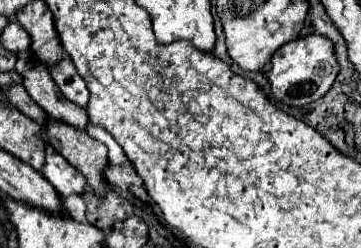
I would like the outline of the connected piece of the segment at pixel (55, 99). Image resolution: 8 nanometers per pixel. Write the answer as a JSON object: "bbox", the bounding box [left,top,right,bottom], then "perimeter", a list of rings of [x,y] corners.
{"bbox":[17,53,89,129],"perimeter":[[[27,53],[17,55],[17,73],[25,77],[25,89],[33,97],[35,103],[39,103],[41,109],[53,119],[61,119],[63,123],[73,123],[73,127],[85,129],[89,123],[87,111],[73,101],[65,99],[55,81],[49,75],[49,69],[37,61],[29,61]]]}

